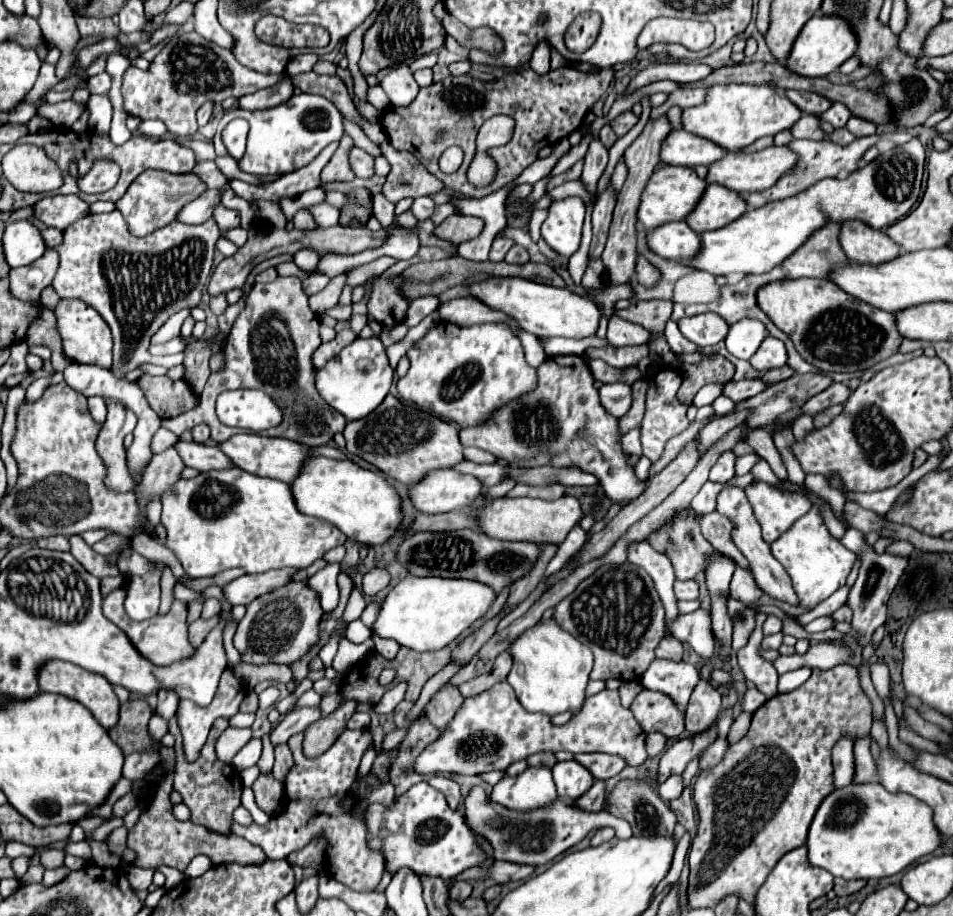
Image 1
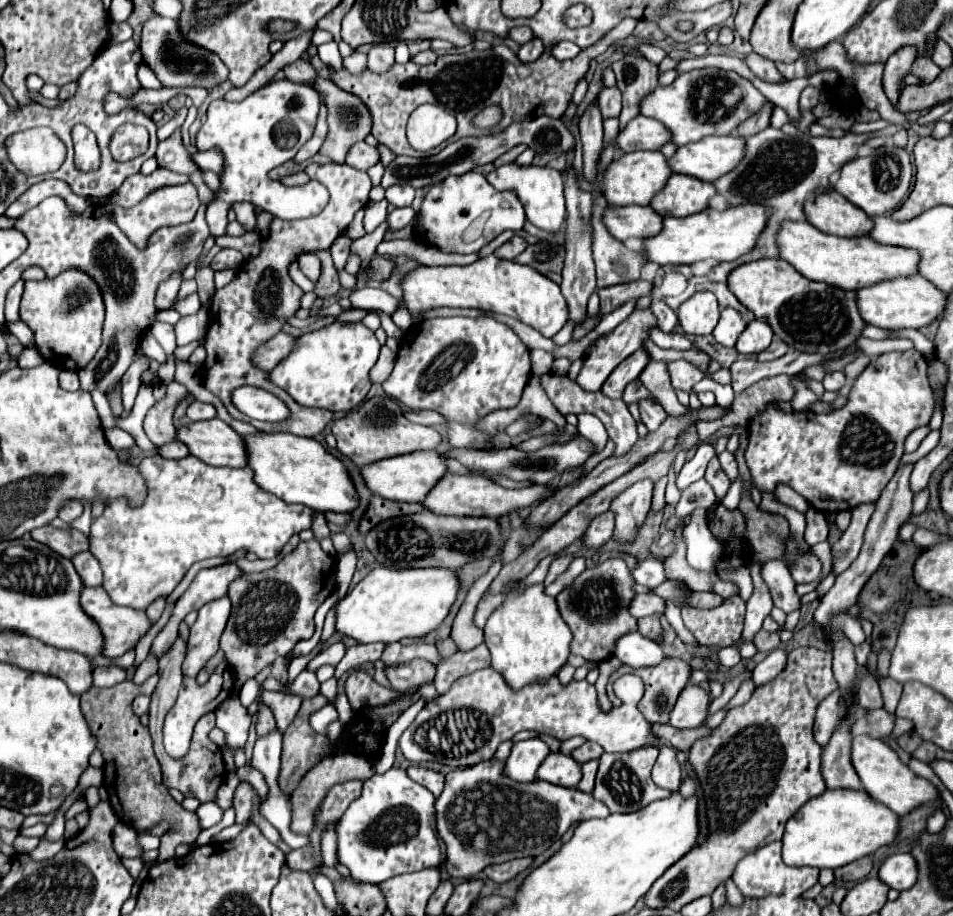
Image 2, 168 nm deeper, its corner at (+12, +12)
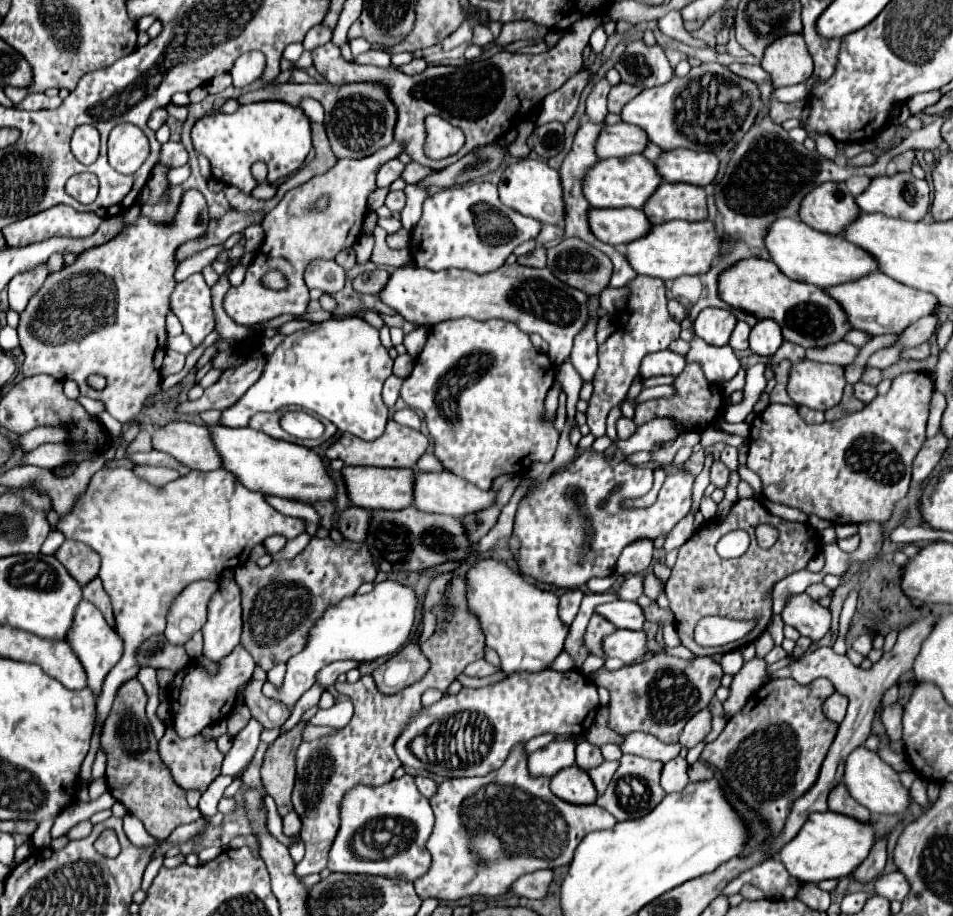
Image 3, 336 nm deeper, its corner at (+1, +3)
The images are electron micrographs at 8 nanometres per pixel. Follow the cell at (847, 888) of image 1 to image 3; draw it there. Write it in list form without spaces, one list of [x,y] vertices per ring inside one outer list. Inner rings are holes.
[[[881,836],[875,840],[869,856],[861,862],[861,866],[853,872],[853,876],[861,882],[869,882],[869,880],[875,880],[881,872],[883,872],[883,866],[885,866],[885,860],[887,860],[887,852],[885,852],[885,846],[887,846],[887,836]]]

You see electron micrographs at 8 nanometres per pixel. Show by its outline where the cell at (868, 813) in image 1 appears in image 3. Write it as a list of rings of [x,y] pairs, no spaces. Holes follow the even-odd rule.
[[[815,812],[807,818],[799,834],[779,850],[779,860],[785,864],[787,872],[799,882],[821,882],[829,878],[849,876],[869,854],[873,846],[873,828],[871,824],[861,824],[849,820],[847,816],[835,812]]]

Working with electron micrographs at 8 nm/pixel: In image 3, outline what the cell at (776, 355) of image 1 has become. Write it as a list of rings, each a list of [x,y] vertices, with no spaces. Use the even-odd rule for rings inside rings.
[[[771,318],[757,320],[757,324],[751,328],[749,348],[751,348],[753,354],[769,358],[769,356],[773,356],[777,352],[781,342],[783,342],[781,326]]]

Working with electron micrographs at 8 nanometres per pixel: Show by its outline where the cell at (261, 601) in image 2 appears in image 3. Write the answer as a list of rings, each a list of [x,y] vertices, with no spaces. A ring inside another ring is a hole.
[[[311,538],[305,550],[293,560],[273,560],[265,568],[247,560],[235,568],[233,574],[243,592],[241,644],[263,670],[269,670],[301,652],[301,648],[305,648],[305,632],[309,632],[313,620],[317,620],[329,604],[353,594],[363,582],[373,582],[377,568],[365,542]]]

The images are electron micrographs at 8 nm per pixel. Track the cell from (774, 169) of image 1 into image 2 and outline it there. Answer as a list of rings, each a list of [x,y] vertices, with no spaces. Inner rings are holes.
[[[714,135],[678,147],[676,155],[668,159],[674,173],[714,181],[736,169],[746,155],[746,141],[738,135]]]

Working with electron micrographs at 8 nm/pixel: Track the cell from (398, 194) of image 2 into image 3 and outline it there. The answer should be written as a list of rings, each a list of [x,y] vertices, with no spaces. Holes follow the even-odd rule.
[[[389,192],[385,198],[385,206],[395,214],[401,212],[401,208],[405,206],[405,192]]]

